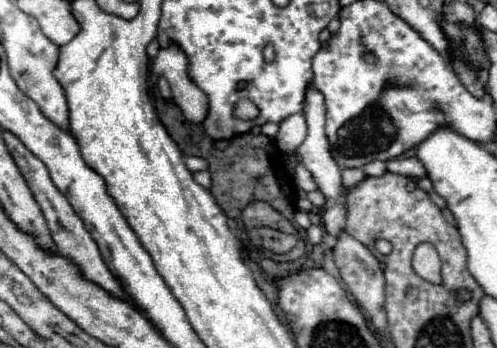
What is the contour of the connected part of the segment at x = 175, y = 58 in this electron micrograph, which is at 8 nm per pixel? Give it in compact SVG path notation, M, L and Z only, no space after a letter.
M170 44L160 48L158 56L152 60L152 70L168 80L174 102L182 108L186 120L202 122L206 118L208 98L190 78L188 56L180 50L180 46Z

